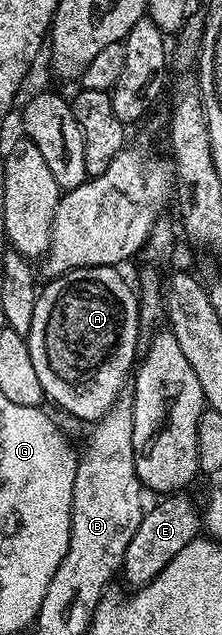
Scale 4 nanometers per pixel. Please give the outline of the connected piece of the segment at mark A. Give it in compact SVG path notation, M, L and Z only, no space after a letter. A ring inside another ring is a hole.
M86 266L71 270L60 278L50 279L47 287L38 291L33 308L33 324L25 336L33 369L37 371L37 380L41 380L44 395L50 401L52 398L65 413L88 424L104 418L112 406L120 401L123 381L126 378L128 381L140 353L140 299L119 273L113 266Z

